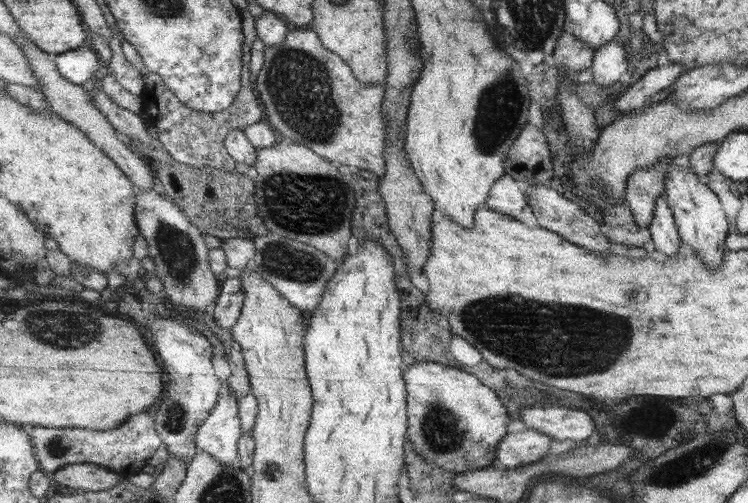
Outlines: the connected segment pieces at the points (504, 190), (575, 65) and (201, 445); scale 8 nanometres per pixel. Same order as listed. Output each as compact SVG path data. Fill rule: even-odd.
M505 173L501 179L497 180L486 200L489 209L511 218L518 217L528 204L524 185L509 173Z
M563 31L550 57L557 68L565 67L573 72L591 68L596 50L583 39L569 31Z
M222 389L221 398L211 416L198 430L198 450L207 452L223 464L237 464L241 435L244 433L238 400L228 389Z

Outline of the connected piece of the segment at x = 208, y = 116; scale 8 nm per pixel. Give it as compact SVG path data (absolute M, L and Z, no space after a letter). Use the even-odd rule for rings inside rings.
M249 10L243 12L243 30L245 32L245 49L242 68L242 88L238 98L227 109L221 112L199 112L183 104L179 97L168 87L168 84L151 69L144 65L144 60L137 52L137 49L129 42L123 41L122 47L127 57L141 72L146 82L145 90L140 96L142 104L138 108L148 118L150 124L157 127L157 135L173 158L183 164L190 164L195 168L217 168L217 170L235 171L237 161L230 155L226 147L226 139L231 131L238 128L246 129L252 124L263 121L265 118L265 107L259 102L260 96L253 90L253 72L249 71L249 60L251 60L251 46L253 40L258 39L256 20Z

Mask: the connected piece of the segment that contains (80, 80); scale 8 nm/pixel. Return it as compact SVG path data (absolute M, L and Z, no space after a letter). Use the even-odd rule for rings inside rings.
M89 45L58 54L54 61L58 71L76 85L85 84L105 71L103 59Z

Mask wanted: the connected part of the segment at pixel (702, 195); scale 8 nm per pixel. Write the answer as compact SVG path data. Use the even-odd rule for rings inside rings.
M675 158L668 168L668 180L666 180L666 197L673 210L677 229L681 235L683 245L689 245L690 250L698 252L708 268L719 268L724 261L724 254L729 249L727 240L729 237L729 220L723 212L721 200L713 192L710 184L703 184L697 179L692 166L686 160Z

